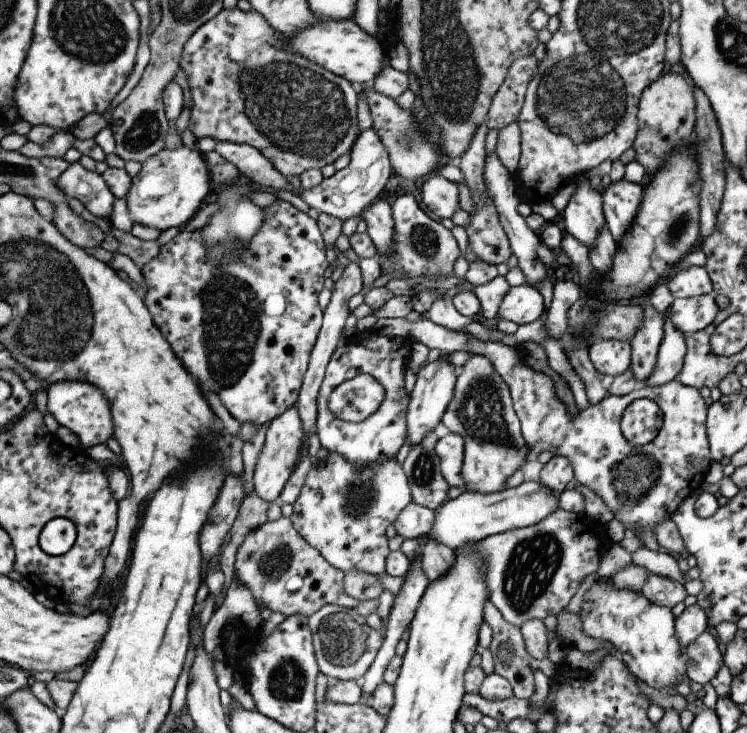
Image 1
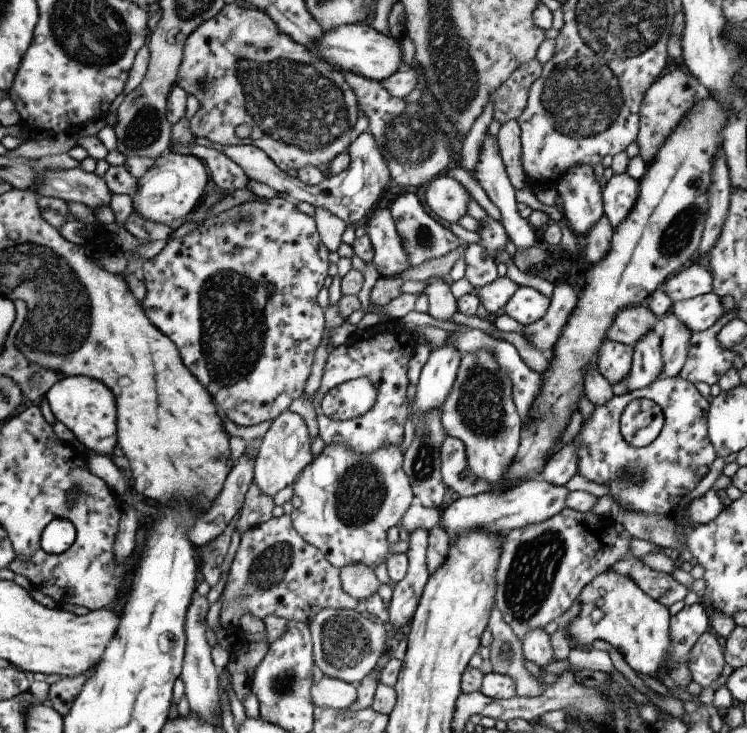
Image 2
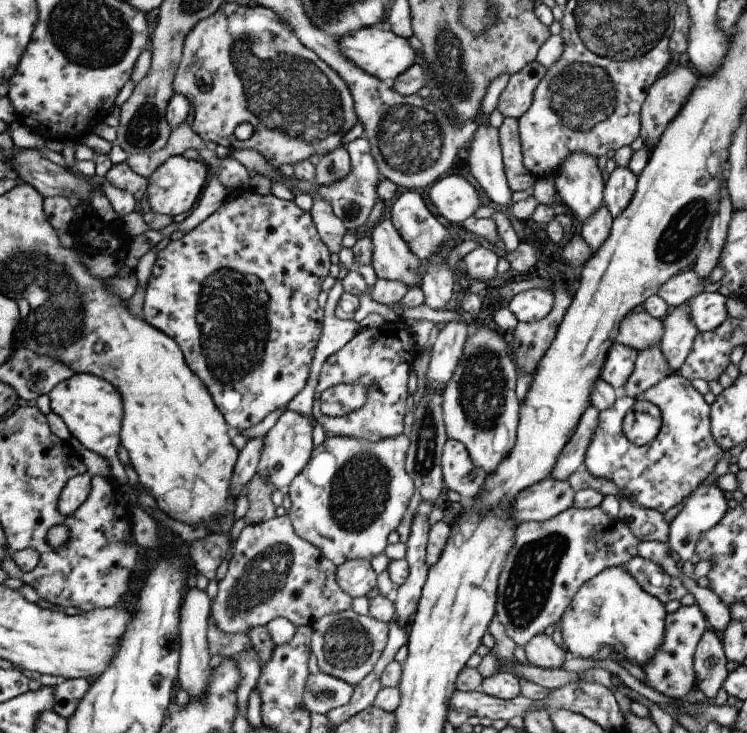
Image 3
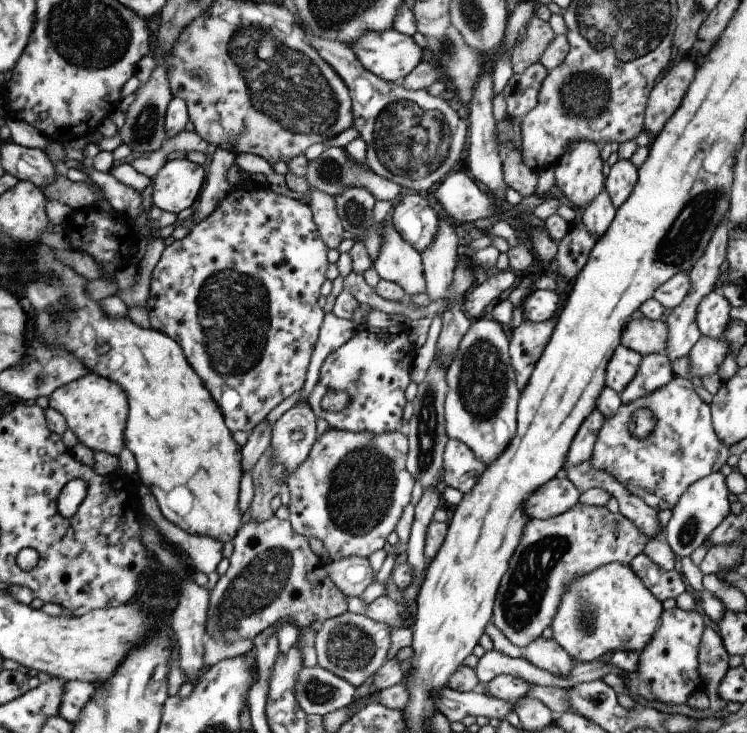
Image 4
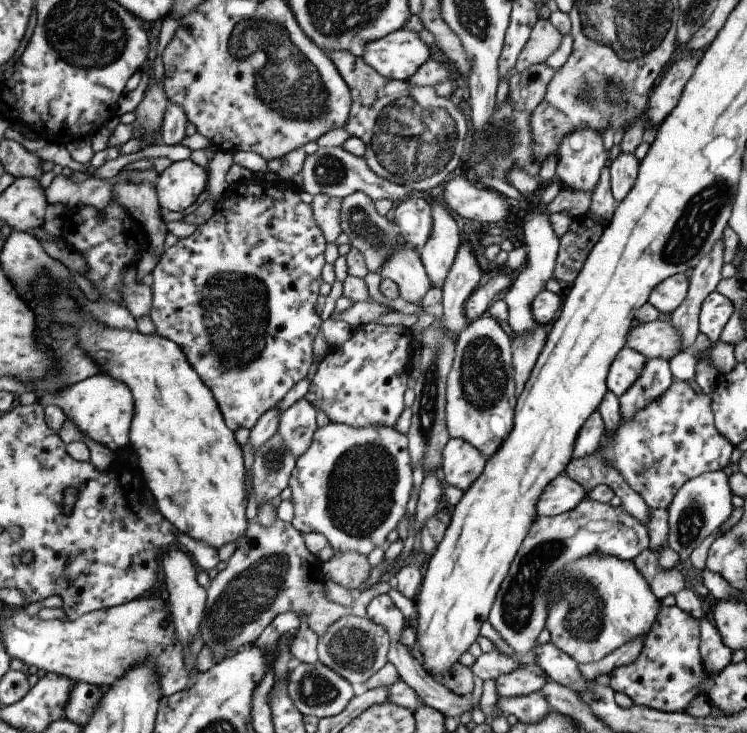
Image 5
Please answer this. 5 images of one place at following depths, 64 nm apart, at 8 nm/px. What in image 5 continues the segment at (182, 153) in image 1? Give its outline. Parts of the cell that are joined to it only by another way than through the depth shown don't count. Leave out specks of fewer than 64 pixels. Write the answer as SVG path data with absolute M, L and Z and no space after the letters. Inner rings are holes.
M190 159L174 161L157 174L154 186L160 208L181 212L206 190L207 170Z

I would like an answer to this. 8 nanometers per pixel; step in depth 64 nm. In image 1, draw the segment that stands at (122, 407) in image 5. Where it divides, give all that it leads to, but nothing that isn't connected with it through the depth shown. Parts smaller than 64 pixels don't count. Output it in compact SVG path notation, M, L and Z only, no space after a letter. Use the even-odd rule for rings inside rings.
M59 381L45 388L46 411L58 425L67 427L78 438L84 450L89 446L104 444L112 437L113 423L108 398L95 386L83 381Z

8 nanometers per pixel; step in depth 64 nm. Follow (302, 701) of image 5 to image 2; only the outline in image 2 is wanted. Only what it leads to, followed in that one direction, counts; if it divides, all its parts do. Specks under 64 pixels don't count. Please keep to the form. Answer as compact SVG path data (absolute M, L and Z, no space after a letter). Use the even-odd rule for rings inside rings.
M323 675L310 686L310 701L314 708L340 710L348 707L355 697L355 686L338 678Z

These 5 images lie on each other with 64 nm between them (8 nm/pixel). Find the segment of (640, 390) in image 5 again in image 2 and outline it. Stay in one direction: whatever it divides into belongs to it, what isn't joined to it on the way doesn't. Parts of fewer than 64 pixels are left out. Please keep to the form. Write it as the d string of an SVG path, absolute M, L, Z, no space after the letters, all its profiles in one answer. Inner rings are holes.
M659 325L656 329L649 331L632 347L632 363L626 376L627 392L645 388L660 376L663 363Z

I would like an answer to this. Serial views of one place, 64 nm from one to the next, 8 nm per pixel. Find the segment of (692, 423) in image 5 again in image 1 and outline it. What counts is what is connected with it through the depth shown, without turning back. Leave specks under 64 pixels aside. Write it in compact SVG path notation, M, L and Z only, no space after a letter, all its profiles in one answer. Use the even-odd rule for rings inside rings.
M377 318L373 330L387 336L407 336L412 342L421 342L430 349L431 354L449 355L450 352L469 352L471 355L485 355L497 371L497 374L508 386L512 407L520 422L520 433L531 454L536 455L548 448L555 448L554 455L563 455L573 467L573 474L577 484L591 489L602 498L603 502L614 512L614 518L623 524L628 535L635 535L643 543L643 548L657 551L658 544L652 533L652 526L660 520L671 518L672 514L685 498L691 498L692 492L701 486L705 474L712 463L708 440L706 437L705 405L696 388L681 384L676 378L659 386L641 386L630 390L626 395L609 395L597 404L589 405L578 410L577 418L571 416L564 404L555 396L553 381L548 375L533 371L526 367L518 357L515 346L506 345L499 341L481 341L467 331L452 331L436 325L428 318L415 322L404 319ZM635 399L649 399L655 402L662 412L662 425L655 438L643 446L631 446L620 431L620 418L623 409Z

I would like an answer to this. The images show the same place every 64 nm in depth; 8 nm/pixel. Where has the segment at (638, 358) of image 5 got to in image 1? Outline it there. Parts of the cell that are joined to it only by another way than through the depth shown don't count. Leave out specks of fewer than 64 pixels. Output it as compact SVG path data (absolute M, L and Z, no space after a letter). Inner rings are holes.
M599 339L589 346L588 357L595 370L609 380L630 368L630 344L627 341Z

